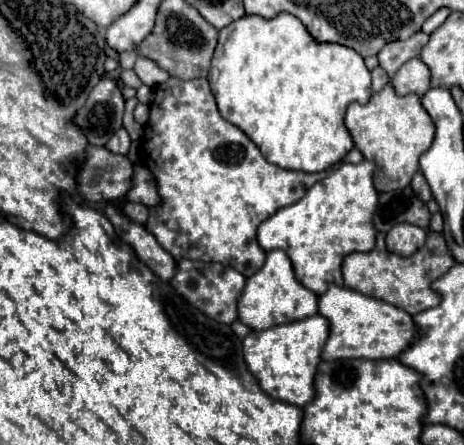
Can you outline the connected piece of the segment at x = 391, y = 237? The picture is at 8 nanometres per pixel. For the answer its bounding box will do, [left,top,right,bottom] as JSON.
[386,222,426,256]

